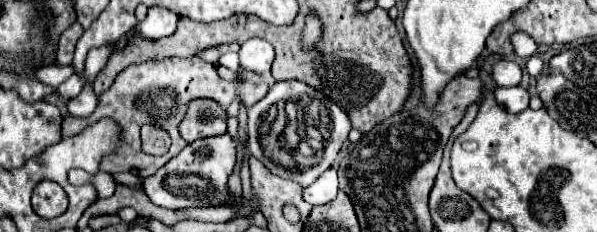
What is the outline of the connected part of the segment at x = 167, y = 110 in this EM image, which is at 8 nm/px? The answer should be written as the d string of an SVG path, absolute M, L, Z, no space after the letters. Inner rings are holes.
M169 57L169 59L155 59L155 61L145 61L139 65L129 65L123 73L117 75L115 83L101 93L97 109L89 117L67 115L63 118L61 134L62 137L73 137L81 133L85 127L93 125L95 121L109 117L121 129L121 141L119 141L121 145L111 155L105 155L101 159L101 171L107 171L107 173L131 171L139 177L151 177L155 175L159 167L163 167L169 159L173 159L185 147L185 141L181 141L177 127L185 115L187 103L199 97L217 99L217 103L221 103L223 107L229 107L229 103L235 99L235 83L221 79L215 67L199 57L189 57L189 59ZM143 123L159 123L171 135L173 143L165 155L153 157L143 153L141 137L139 137L139 129Z

